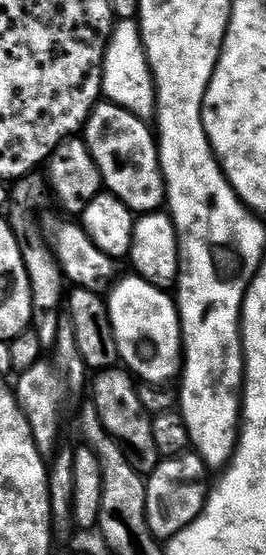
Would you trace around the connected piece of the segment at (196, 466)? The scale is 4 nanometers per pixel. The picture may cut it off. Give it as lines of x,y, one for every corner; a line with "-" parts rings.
193,451
159,460
156,471
146,477
146,514
154,537
172,538
201,515
212,488
212,481
206,478
206,473
208,466
205,459

